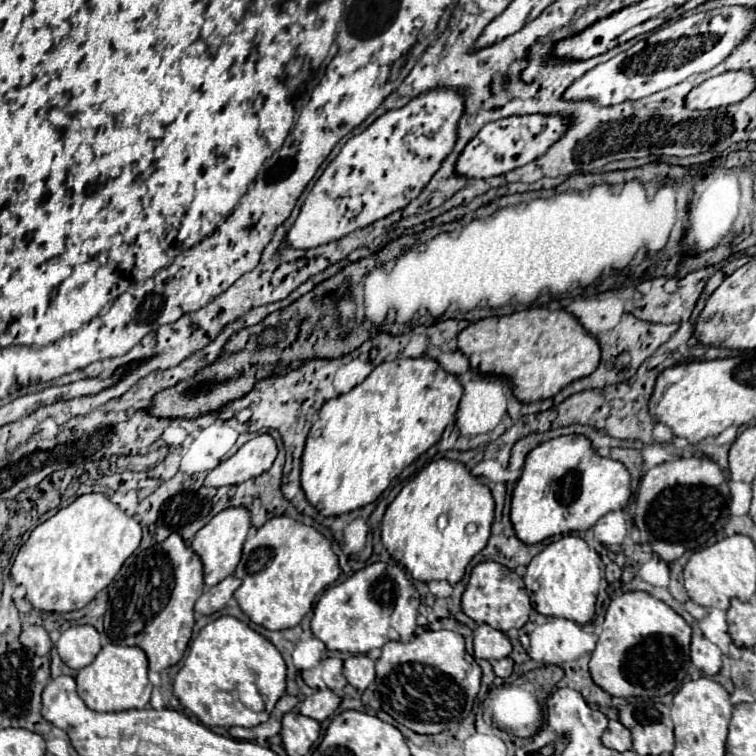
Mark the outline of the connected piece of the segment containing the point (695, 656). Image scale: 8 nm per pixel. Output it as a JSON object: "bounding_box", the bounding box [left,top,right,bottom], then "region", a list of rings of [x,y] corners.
{"bounding_box":[691,635,723,677],"region":[[[693,635],[693,639],[691,639],[691,661],[701,673],[705,673],[707,677],[713,677],[721,669],[721,663],[723,663],[721,657],[723,655],[715,643],[711,643],[703,635]]]}

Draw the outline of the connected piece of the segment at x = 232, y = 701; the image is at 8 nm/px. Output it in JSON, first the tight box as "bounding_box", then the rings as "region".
{"bounding_box":[173,617,285,727],"region":[[[219,617],[217,621],[205,625],[197,639],[189,647],[189,655],[173,679],[173,693],[179,703],[189,709],[203,725],[209,727],[255,727],[269,719],[279,697],[285,695],[285,661],[277,647],[263,635],[253,631],[249,625],[235,617]]]}

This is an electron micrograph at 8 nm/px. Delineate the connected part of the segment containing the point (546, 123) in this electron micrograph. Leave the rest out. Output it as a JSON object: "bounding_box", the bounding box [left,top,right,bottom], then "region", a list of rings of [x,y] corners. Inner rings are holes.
{"bounding_box":[455,115,569,179],"region":[[[521,115],[505,117],[485,125],[463,149],[455,163],[455,173],[469,179],[485,179],[509,173],[521,165],[527,165],[541,157],[555,141],[563,137],[569,127],[569,117],[565,115]]]}

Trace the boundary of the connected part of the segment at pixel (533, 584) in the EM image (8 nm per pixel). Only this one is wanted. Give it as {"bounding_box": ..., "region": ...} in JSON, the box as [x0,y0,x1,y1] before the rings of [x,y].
{"bounding_box":[523,535,605,625],"region":[[[563,535],[533,557],[523,581],[531,595],[531,603],[539,613],[547,617],[571,619],[579,625],[585,625],[595,615],[595,601],[603,573],[605,565],[601,557],[591,551],[581,537]]]}

